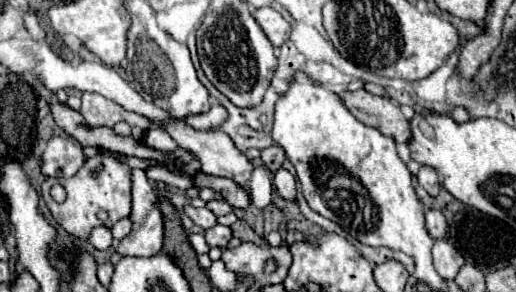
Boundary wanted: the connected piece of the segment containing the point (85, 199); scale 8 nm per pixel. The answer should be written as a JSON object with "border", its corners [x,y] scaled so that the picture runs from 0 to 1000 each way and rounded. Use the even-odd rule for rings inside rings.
{"border":[[[174,538],[167,545],[167,558],[159,565],[159,579],[140,606],[140,613],[89,613],[81,627],[81,675],[89,688],[89,709],[97,716],[101,743],[109,750],[112,771],[120,771],[140,812],[151,818],[171,818],[174,791],[190,771],[202,777],[217,777],[229,750],[240,750],[252,736],[252,647],[256,647],[256,613],[252,613],[252,572],[244,558],[233,558],[217,538]],[[198,565],[198,586],[186,592],[186,579]],[[116,627],[128,647],[128,682],[124,695],[109,695],[97,675],[97,647],[101,634]],[[202,716],[209,729],[205,757],[194,757],[186,743],[186,729]]]}

